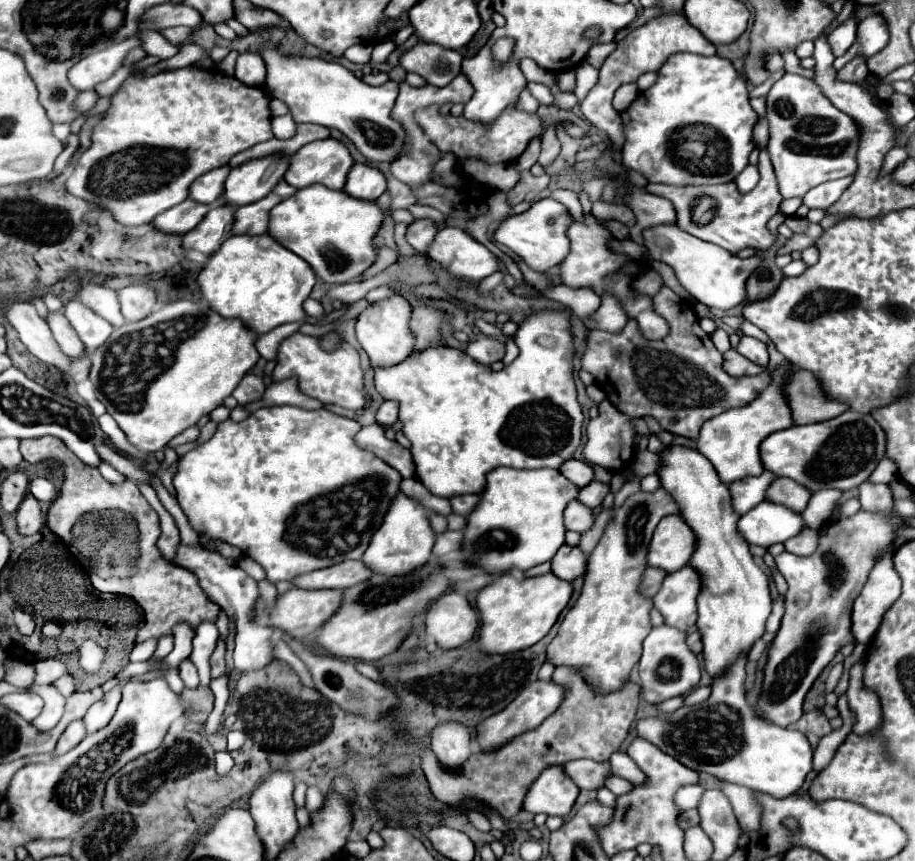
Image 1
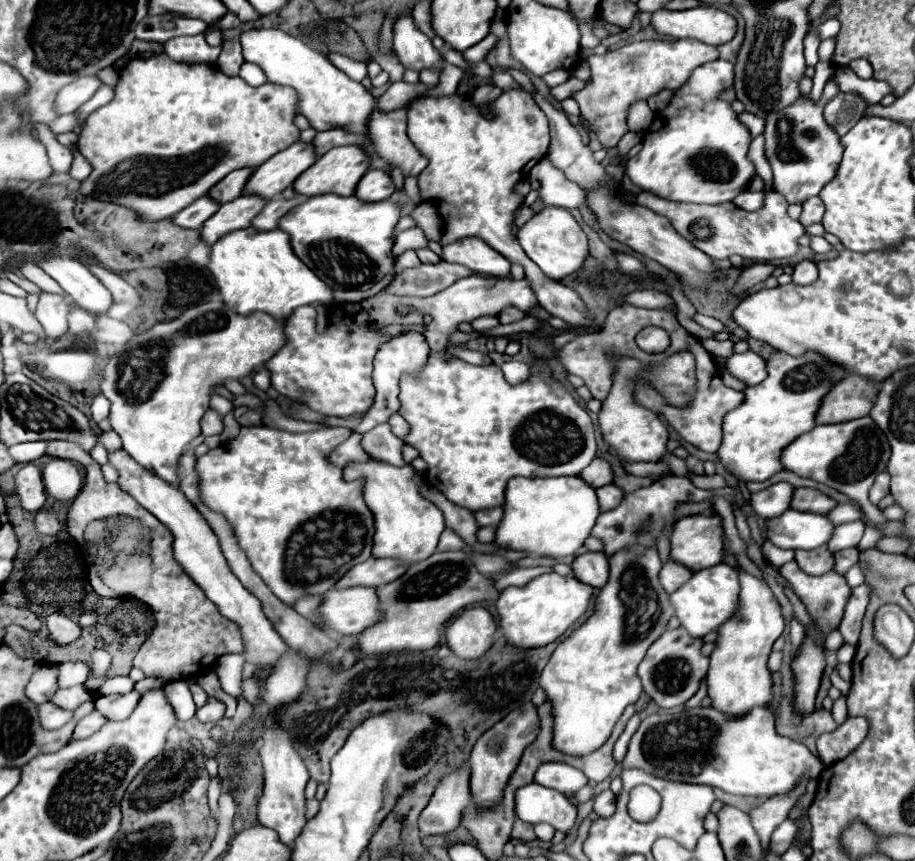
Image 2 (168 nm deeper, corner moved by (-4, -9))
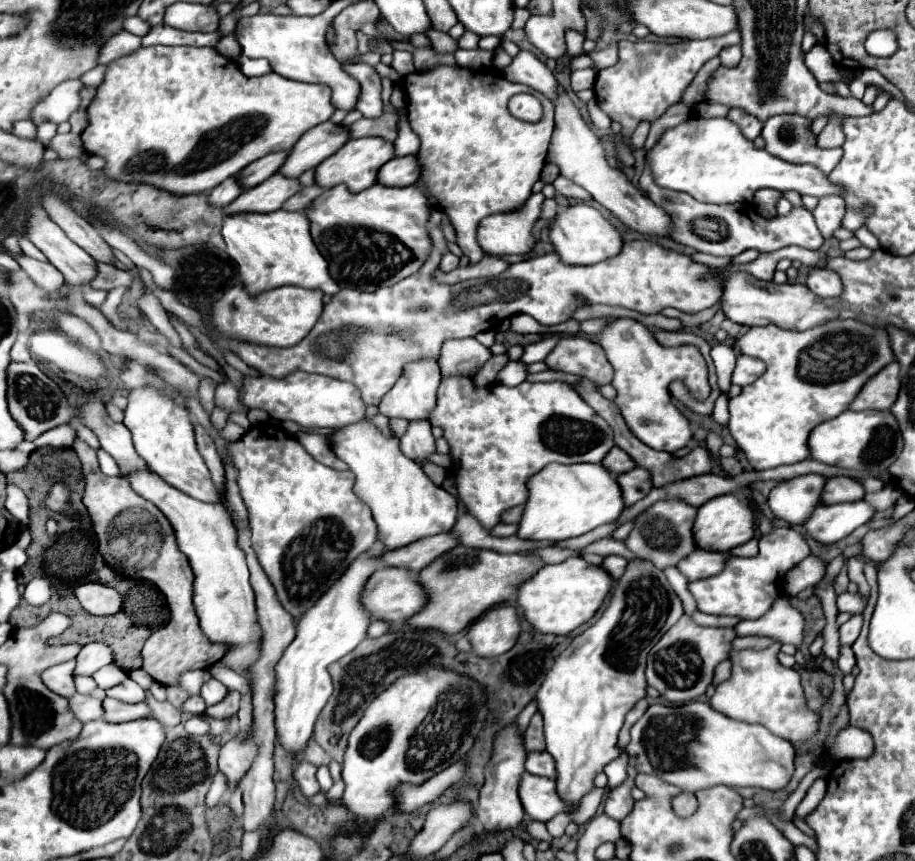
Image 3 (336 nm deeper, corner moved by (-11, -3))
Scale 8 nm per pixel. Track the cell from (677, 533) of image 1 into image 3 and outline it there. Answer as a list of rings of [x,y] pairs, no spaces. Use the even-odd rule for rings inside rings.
[[[724,494],[708,500],[698,508],[698,516],[692,528],[694,542],[702,550],[714,550],[714,552],[730,552],[732,548],[748,542],[754,536],[754,516],[752,510],[742,504],[734,494]]]

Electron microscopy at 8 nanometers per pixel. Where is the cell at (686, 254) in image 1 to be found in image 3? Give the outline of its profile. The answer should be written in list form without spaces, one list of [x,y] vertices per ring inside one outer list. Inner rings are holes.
[[[558,88],[558,92],[560,92],[560,96],[558,96],[558,106],[556,106],[556,118],[554,118],[556,120],[556,130],[554,130],[550,148],[548,148],[548,162],[556,164],[564,178],[568,178],[574,184],[582,186],[584,190],[588,190],[598,204],[608,208],[630,230],[636,230],[644,236],[670,238],[672,218],[666,214],[666,210],[662,210],[660,206],[650,202],[650,198],[646,198],[646,194],[640,192],[624,176],[622,170],[608,166],[606,154],[604,154],[602,142],[598,140],[598,136],[582,120],[580,112],[572,104],[572,100],[566,96],[566,92],[562,88]]]

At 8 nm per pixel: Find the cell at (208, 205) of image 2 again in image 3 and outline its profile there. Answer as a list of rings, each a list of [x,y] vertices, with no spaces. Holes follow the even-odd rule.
[[[236,176],[228,178],[226,182],[222,182],[220,186],[212,188],[208,194],[208,204],[214,208],[226,208],[234,198],[238,198],[242,194],[242,186],[238,186]]]

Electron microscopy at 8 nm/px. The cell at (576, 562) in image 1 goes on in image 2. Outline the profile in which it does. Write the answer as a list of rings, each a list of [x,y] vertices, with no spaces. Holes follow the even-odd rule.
[[[583,552],[573,560],[575,578],[593,588],[601,588],[609,578],[609,560],[603,552]]]

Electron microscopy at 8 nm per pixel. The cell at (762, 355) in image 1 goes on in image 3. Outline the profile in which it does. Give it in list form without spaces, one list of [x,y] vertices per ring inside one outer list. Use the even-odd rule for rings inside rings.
[[[738,354],[738,362],[736,362],[736,368],[732,374],[732,384],[738,384],[738,386],[752,384],[764,374],[764,370],[766,370],[766,366],[762,360],[746,356],[746,354]]]

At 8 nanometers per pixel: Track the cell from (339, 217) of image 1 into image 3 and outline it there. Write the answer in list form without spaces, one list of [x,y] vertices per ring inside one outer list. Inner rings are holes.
[[[340,184],[324,190],[312,206],[304,210],[304,214],[310,218],[312,240],[326,258],[330,276],[340,286],[364,286],[366,292],[374,292],[384,284],[394,284],[402,264],[402,278],[414,274],[430,252],[430,238],[426,232],[428,198],[416,186],[386,188],[374,184],[358,194],[352,194]]]

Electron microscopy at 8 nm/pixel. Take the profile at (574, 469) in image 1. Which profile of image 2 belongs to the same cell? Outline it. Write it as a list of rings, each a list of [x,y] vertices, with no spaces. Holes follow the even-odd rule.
[[[595,458],[583,472],[581,472],[581,478],[591,484],[593,488],[601,488],[605,484],[611,484],[613,482],[613,468],[611,464],[605,460],[605,458]]]

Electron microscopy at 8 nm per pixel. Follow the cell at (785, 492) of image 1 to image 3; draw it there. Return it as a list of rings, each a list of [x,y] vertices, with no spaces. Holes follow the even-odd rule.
[[[846,476],[828,478],[822,490],[822,504],[840,504],[840,502],[858,502],[864,496],[864,488]]]

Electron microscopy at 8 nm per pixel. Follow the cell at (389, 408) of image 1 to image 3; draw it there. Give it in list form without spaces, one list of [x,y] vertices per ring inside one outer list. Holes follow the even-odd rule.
[[[410,420],[404,436],[400,438],[400,450],[416,462],[426,462],[426,458],[434,454],[434,436],[430,432],[430,422]]]

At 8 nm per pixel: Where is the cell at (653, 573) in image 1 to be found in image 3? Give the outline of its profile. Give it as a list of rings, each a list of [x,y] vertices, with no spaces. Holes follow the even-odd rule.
[[[694,550],[686,558],[682,558],[676,568],[690,580],[702,580],[718,574],[722,570],[722,562],[728,558],[728,554],[720,552],[708,552],[708,550]]]

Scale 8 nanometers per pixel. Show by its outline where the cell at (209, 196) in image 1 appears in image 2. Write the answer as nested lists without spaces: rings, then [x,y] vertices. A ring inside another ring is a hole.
[[[241,168],[241,170],[231,172],[219,184],[215,184],[215,188],[211,188],[209,196],[213,200],[217,200],[219,204],[235,200],[237,196],[241,196],[245,192],[245,184],[247,184],[251,172],[253,172],[253,168]]]

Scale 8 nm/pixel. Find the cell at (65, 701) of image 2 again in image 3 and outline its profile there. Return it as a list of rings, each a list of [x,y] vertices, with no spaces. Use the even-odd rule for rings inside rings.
[[[76,676],[74,684],[76,684],[76,690],[82,694],[92,694],[96,690],[96,682],[90,676]]]

